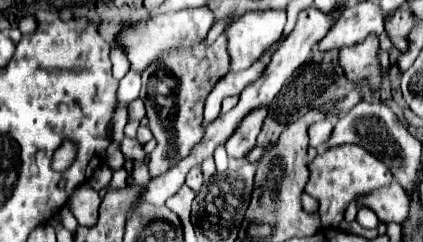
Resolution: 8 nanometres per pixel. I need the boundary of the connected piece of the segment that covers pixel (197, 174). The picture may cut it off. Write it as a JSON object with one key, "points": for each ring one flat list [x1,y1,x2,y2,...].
{"points":[[195,166,190,169,186,176,186,184,194,190,194,192,198,192,204,184,203,174,199,166]]}

